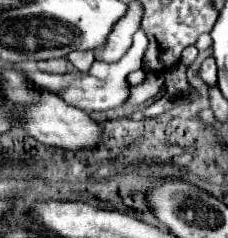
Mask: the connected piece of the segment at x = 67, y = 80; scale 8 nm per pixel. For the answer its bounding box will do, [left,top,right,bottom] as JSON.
[28,30,148,112]

